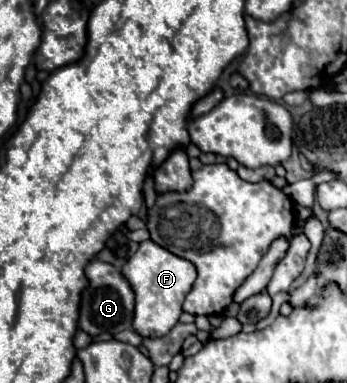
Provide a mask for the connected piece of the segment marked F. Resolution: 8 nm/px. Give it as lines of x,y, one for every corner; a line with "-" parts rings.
148,239
142,241
134,257
126,261
126,265
122,267
122,275
134,291
134,331
140,337
164,337
182,315
182,301
192,289
196,277
194,265

